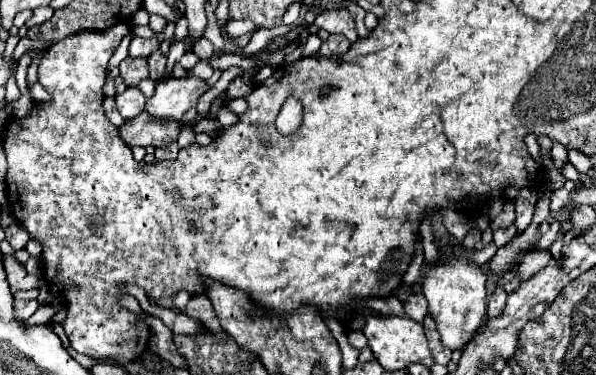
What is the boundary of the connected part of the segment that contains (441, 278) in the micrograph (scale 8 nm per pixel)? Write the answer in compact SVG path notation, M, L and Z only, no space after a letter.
M463 255L453 257L453 261L439 261L437 265L423 269L423 295L429 301L429 315L437 323L441 341L449 349L463 349L473 333L483 323L487 313L487 275L475 263L469 263Z

